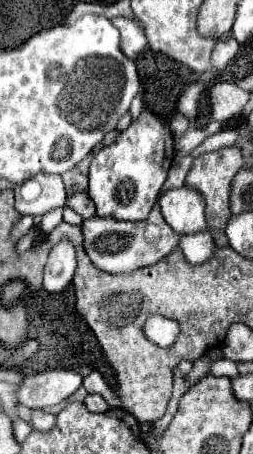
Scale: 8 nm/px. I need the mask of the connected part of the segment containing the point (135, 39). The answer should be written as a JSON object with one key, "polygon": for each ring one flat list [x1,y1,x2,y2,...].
{"polygon":[[113,18,111,22,121,32,123,54,127,54,129,58,135,58,139,52,145,50,147,38,145,38,145,30,137,18]]}

